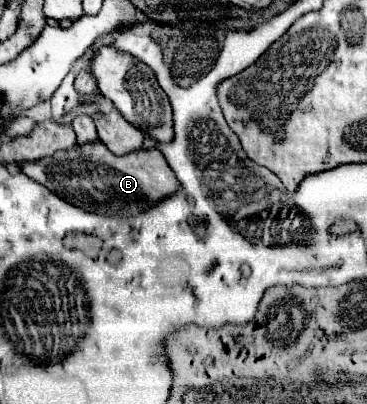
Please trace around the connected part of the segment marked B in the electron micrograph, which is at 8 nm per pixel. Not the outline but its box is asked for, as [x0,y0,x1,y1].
[21,141,181,217]

